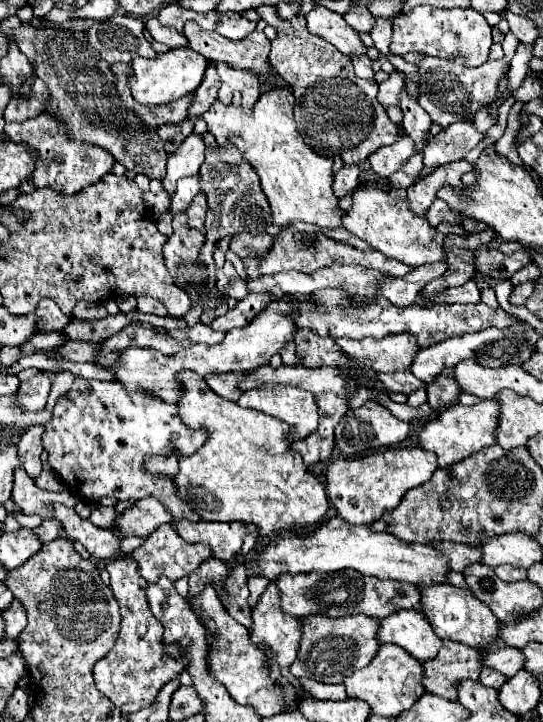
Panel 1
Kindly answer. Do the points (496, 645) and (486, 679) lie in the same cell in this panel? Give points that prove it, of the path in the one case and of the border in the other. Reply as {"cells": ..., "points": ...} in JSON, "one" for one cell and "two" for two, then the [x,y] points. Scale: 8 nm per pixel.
{"cells":"two","points":[[483,666],[494,668],[496,671],[503,673],[507,678]]}

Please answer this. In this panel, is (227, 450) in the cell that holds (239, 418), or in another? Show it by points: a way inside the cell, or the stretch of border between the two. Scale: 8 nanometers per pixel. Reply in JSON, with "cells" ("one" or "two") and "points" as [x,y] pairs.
{"cells":"one","points":[[225,448]]}

